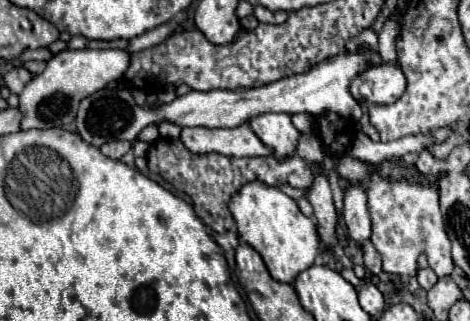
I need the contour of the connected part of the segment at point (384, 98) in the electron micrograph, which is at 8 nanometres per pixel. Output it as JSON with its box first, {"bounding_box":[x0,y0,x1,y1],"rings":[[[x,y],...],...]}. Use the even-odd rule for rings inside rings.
{"bounding_box":[361,62,407,104],"rings":[[[383,62],[379,66],[371,66],[361,74],[363,80],[373,82],[373,96],[369,98],[373,104],[391,104],[405,92],[407,80],[399,64]]]}

